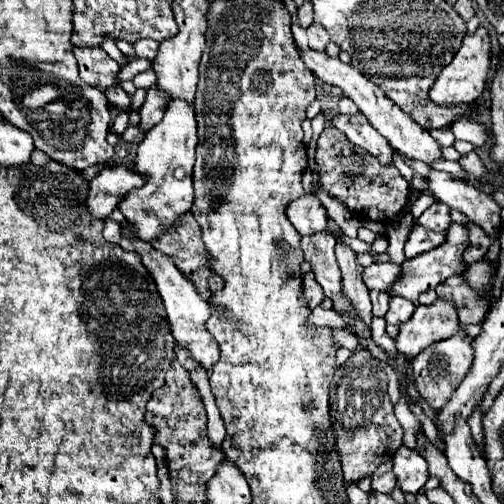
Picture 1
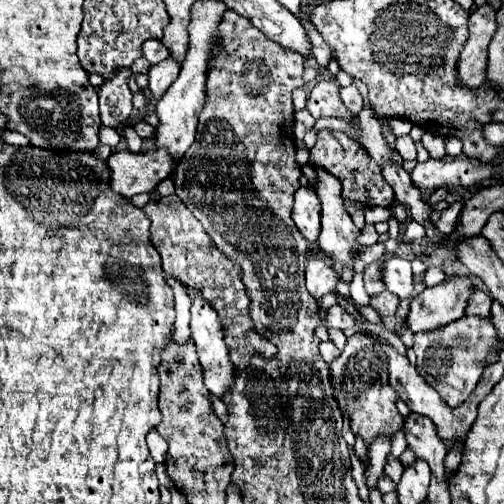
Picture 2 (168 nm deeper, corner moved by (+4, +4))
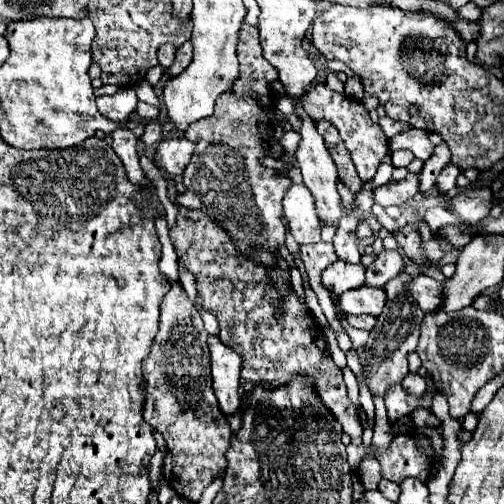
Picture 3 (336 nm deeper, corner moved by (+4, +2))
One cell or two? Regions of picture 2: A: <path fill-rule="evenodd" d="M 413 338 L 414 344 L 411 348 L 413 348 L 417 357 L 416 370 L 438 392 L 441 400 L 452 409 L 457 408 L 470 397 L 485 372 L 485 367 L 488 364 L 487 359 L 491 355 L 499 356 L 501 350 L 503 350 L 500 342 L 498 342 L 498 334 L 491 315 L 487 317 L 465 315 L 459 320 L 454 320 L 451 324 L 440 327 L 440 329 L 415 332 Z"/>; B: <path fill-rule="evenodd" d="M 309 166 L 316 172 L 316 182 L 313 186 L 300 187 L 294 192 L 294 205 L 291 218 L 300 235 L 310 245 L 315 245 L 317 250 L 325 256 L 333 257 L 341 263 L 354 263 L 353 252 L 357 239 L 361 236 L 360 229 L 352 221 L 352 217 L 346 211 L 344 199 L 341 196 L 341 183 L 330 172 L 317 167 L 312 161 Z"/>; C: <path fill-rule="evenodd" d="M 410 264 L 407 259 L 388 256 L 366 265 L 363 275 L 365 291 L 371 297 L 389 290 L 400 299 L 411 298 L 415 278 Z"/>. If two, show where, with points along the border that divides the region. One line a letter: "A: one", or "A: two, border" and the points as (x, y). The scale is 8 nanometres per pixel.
A: one
B: two, border (312, 186), (320, 204), (320, 231), (315, 244)
C: two, border (386, 258), (380, 270), (380, 278), (385, 289)

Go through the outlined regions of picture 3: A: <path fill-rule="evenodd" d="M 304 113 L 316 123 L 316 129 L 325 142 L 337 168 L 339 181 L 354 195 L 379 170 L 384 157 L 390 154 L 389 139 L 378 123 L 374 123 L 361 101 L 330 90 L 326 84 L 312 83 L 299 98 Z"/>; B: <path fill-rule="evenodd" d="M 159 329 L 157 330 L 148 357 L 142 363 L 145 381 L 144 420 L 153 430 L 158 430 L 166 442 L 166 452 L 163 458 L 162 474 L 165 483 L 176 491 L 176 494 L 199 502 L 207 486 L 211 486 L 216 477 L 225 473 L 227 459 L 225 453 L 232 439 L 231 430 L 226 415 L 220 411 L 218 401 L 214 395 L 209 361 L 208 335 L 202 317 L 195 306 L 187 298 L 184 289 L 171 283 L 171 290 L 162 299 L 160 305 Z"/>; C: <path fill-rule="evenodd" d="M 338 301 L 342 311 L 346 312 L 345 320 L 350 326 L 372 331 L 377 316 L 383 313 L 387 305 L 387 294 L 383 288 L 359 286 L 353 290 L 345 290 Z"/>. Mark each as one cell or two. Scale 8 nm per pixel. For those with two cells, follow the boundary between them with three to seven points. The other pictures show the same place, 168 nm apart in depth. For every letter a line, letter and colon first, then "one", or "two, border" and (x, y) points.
A: two, border (316, 123), (326, 120), (335, 127), (363, 182)
B: one
C: two, border (346, 314), (368, 313), (376, 317)

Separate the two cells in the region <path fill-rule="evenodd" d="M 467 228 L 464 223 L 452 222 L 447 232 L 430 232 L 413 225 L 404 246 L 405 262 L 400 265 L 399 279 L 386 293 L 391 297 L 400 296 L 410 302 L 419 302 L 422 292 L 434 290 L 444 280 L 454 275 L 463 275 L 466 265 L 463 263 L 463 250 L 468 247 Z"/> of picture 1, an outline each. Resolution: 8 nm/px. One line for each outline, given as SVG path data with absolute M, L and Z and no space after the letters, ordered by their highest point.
M452 222L446 232L446 239L440 246L419 254L419 256L412 257L412 259L405 259L405 262L400 265L399 279L386 293L391 297L400 296L410 302L419 302L418 297L422 292L436 289L438 284L444 283L444 280L451 279L451 276L463 275L466 267L463 263L463 250L468 247L468 242L465 224Z
M413 225L404 246L404 257L412 259L412 257L428 252L428 250L440 246L444 239L446 239L446 232L430 232L421 226Z

